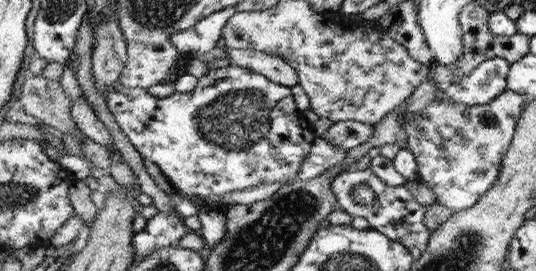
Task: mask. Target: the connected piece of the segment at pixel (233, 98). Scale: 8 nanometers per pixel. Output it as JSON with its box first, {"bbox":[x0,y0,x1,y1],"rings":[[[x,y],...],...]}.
{"bbox":[105,66,315,205],"rings":[[[239,66],[211,67],[203,77],[198,79],[196,87],[186,93],[174,92],[168,97],[158,98],[149,94],[147,89],[127,87],[118,81],[108,93],[105,93],[105,97],[107,97],[106,102],[117,123],[130,138],[130,142],[136,147],[141,157],[149,159],[149,161],[153,161],[155,165],[159,166],[163,176],[166,177],[174,191],[187,198],[193,198],[195,201],[201,200],[205,205],[217,204],[222,197],[229,195],[231,192],[243,191],[262,184],[293,182],[297,178],[297,174],[300,173],[304,160],[308,157],[309,149],[312,149],[313,139],[315,139],[314,127],[311,127],[311,123],[303,117],[303,113],[297,111],[297,105],[290,87],[279,85],[272,79],[265,77],[264,74],[255,73],[251,69]]]}

